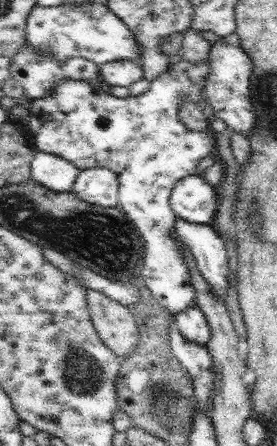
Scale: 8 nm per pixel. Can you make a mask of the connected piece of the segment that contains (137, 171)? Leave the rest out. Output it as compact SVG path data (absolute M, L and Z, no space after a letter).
M178 57L178 62L153 79L144 93L137 96L130 94L126 99L114 97L107 86L94 87L88 81L64 79L56 85L52 95L32 100L27 112L30 117L27 129L30 138L40 151L63 157L81 170L100 166L107 167L117 175L118 206L137 227L145 245L144 267L142 267L145 288L152 293L159 305L174 316L180 311L185 311L188 306L196 305L195 294L189 283L188 267L184 264L182 245L179 239L172 237L177 217L169 199L174 184L196 173L200 159L210 156L212 149L217 147L214 132L211 129L192 131L180 121L179 107L183 101L194 101L201 105L204 103L203 87L209 69L208 59L200 64L194 64Z

